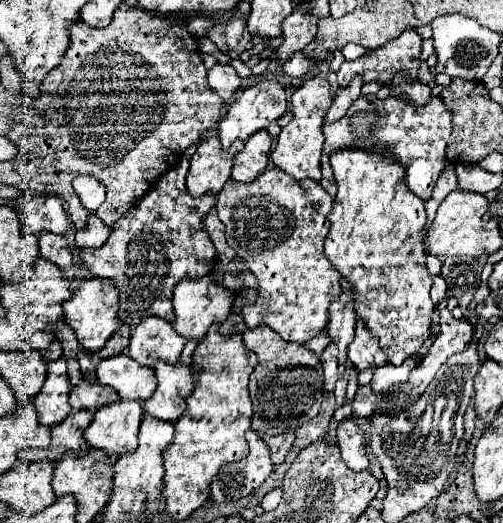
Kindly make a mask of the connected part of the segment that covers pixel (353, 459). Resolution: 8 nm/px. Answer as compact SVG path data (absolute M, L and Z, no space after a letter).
M348 417L338 427L338 447L344 463L354 471L368 469L370 461L366 455L366 433Z

